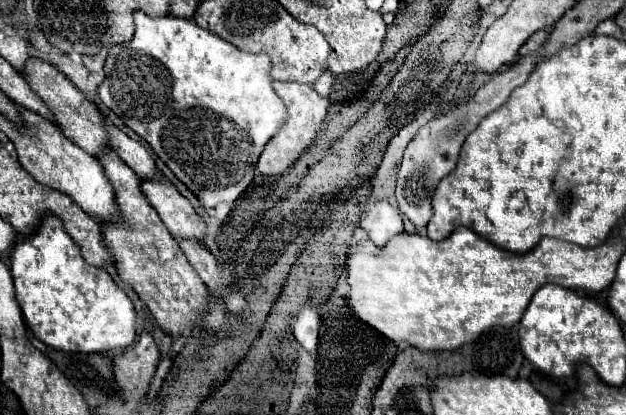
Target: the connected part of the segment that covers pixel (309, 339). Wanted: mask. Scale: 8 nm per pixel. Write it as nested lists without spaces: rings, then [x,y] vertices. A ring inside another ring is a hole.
[[[302,309],[300,315],[292,323],[292,331],[296,341],[306,351],[316,351],[318,331],[320,331],[320,313],[318,309]]]

